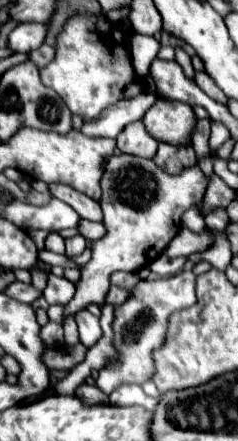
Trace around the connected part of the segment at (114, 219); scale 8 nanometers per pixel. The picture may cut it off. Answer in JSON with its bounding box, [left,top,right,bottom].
[65,155,207,315]

